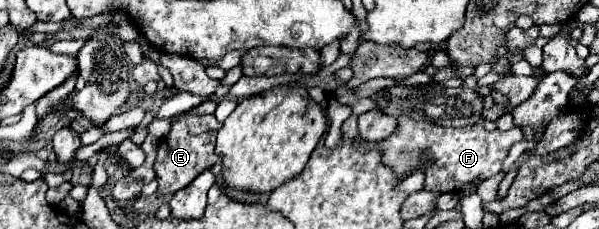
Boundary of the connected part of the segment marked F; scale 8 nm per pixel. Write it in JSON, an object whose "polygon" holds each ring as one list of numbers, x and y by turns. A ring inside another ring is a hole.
{"polygon":[[400,115,396,133,378,141,380,153,384,163,394,169,400,179,410,177,412,173,424,173,424,189,426,191,440,191,440,193,454,193,462,191,464,185,484,181,496,175,510,151,510,147,518,141,524,141,524,131,514,127,510,131,486,131,482,123,468,125,468,127,440,127,430,121,414,121,410,117]]}

